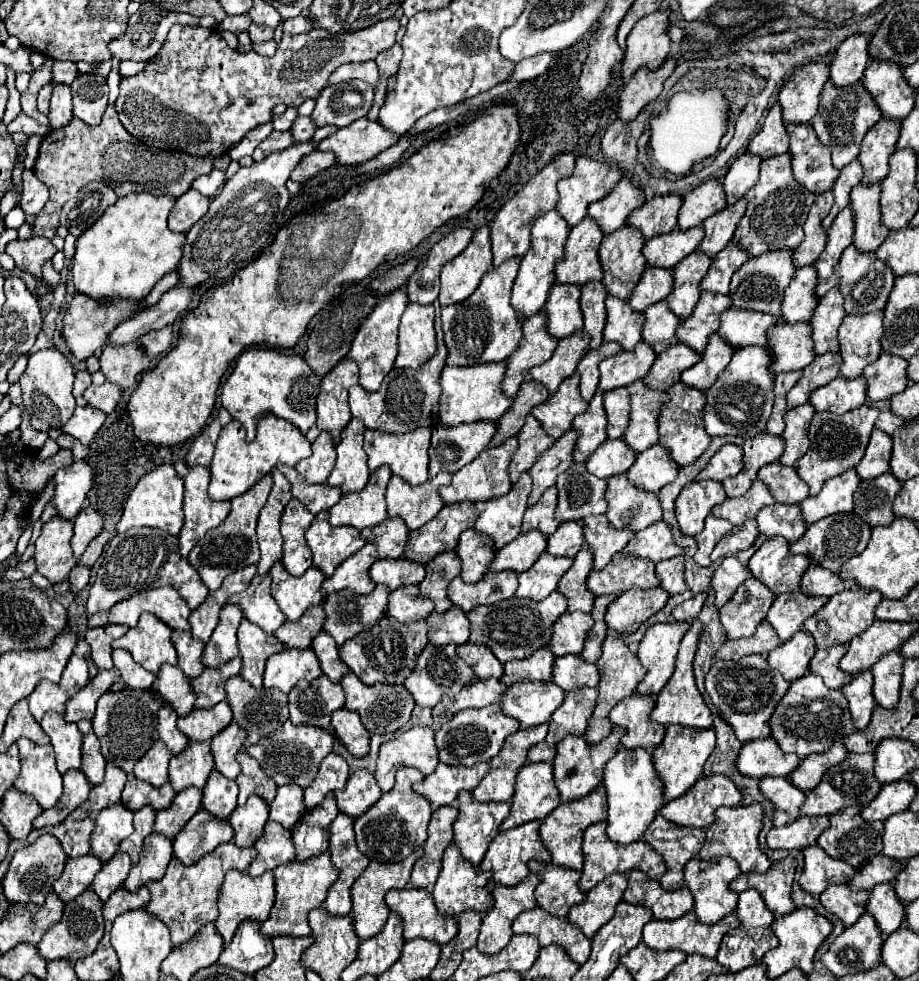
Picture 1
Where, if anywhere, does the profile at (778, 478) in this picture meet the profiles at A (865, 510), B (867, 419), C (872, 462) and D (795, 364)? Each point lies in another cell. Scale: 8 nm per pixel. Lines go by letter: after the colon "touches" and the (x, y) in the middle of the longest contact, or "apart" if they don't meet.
A: apart
B: touches (802, 480)
C: apart
D: apart

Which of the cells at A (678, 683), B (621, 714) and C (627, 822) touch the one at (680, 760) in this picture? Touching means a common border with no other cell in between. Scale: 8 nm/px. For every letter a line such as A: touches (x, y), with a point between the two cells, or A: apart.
A: touches (689, 726)
B: touches (662, 739)
C: touches (658, 776)

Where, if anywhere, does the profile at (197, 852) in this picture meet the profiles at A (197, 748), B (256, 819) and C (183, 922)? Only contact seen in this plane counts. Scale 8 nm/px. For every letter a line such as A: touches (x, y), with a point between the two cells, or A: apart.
A: apart
B: touches (232, 829)
C: touches (201, 856)

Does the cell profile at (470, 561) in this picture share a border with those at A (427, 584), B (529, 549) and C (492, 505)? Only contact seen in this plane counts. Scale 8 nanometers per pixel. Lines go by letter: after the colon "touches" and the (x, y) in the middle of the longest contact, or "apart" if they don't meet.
A: touches (459, 561)
B: touches (490, 561)
C: touches (485, 535)

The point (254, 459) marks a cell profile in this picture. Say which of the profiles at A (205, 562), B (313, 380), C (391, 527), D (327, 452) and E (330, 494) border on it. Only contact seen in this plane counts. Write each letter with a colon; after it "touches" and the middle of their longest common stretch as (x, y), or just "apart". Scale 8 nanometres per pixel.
A: touches (249, 488)
B: touches (259, 423)
C: apart
D: touches (306, 457)
E: touches (285, 464)

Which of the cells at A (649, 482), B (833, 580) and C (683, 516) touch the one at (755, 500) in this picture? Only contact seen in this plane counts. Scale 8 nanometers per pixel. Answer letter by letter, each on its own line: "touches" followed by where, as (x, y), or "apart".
A: apart
B: apart
C: touches (718, 504)

